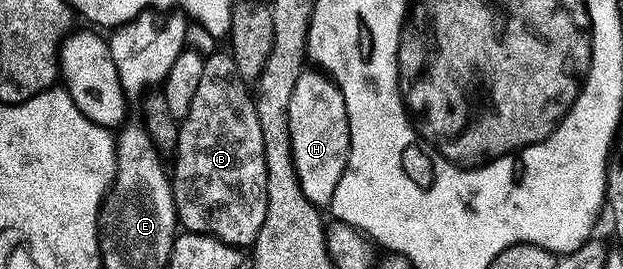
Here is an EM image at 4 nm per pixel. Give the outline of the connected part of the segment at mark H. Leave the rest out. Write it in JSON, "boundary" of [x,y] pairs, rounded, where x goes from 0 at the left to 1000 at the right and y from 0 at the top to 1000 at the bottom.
{"boundary":[[[490,260],[465,361],[465,543],[485,721],[506,766],[531,762],[559,628],[562,439],[555,364],[538,297],[514,260]]]}

